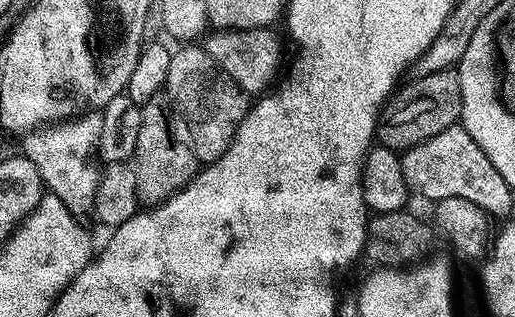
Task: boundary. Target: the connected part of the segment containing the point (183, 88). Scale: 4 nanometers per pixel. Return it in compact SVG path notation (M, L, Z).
M185 44L171 53L171 66L167 68L167 80L164 93L173 101L172 109L181 113L185 121L184 133L193 145L198 163L218 162L232 144L237 129L247 113L247 95L245 91L227 76L211 60L211 56L200 45Z

